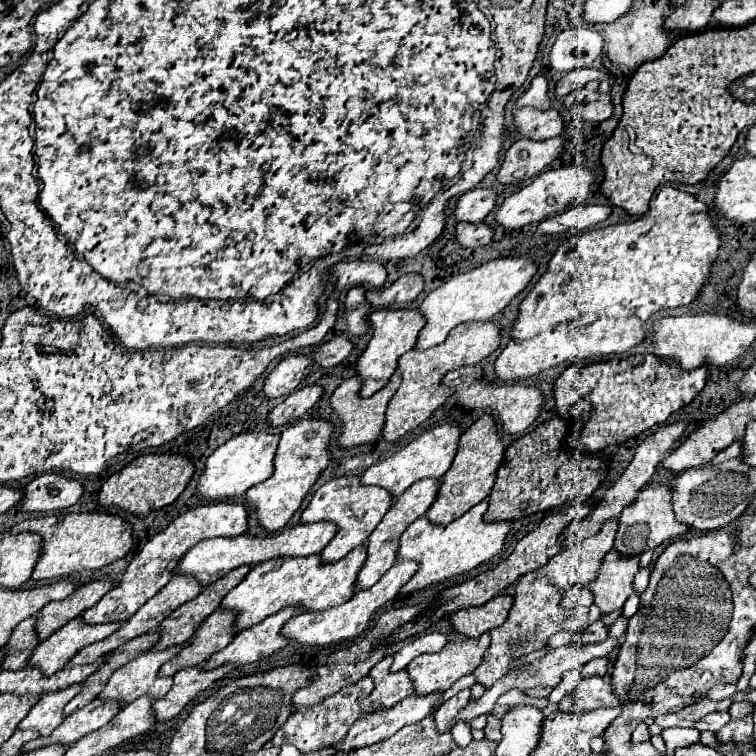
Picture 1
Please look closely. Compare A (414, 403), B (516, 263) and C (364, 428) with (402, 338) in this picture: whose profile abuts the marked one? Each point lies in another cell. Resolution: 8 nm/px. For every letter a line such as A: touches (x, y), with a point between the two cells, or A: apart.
A: touches (402, 355)
B: touches (422, 327)
C: touches (377, 390)

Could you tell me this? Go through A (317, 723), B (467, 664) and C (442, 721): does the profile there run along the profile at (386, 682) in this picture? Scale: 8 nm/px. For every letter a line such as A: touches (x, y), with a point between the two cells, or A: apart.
A: touches (368, 695)
B: touches (410, 680)
C: apart

